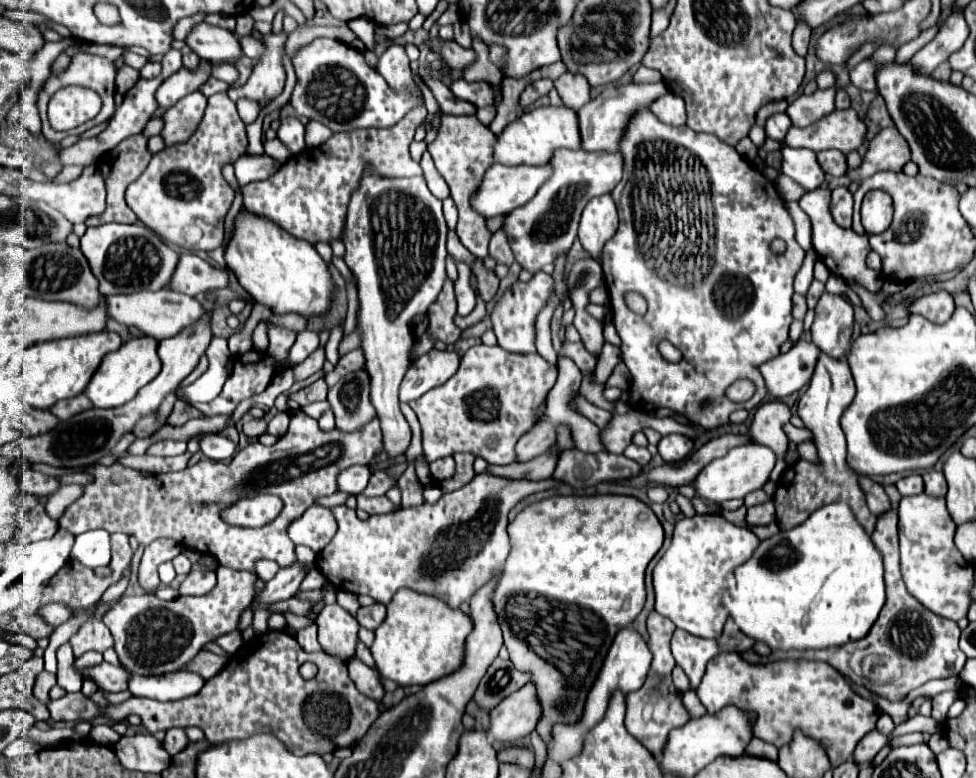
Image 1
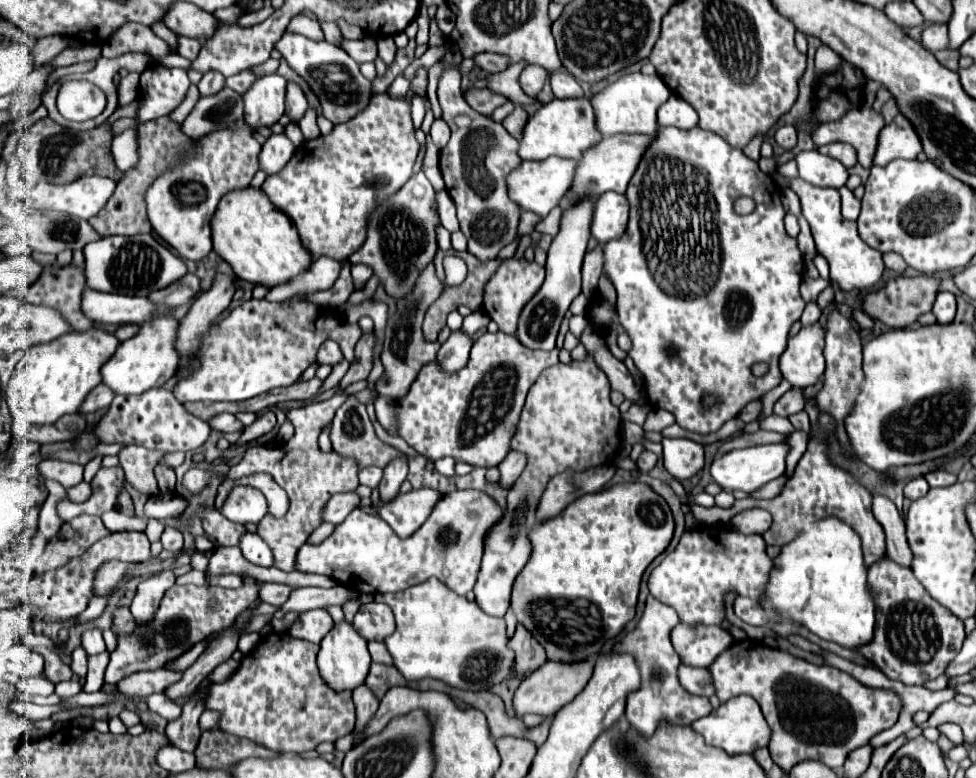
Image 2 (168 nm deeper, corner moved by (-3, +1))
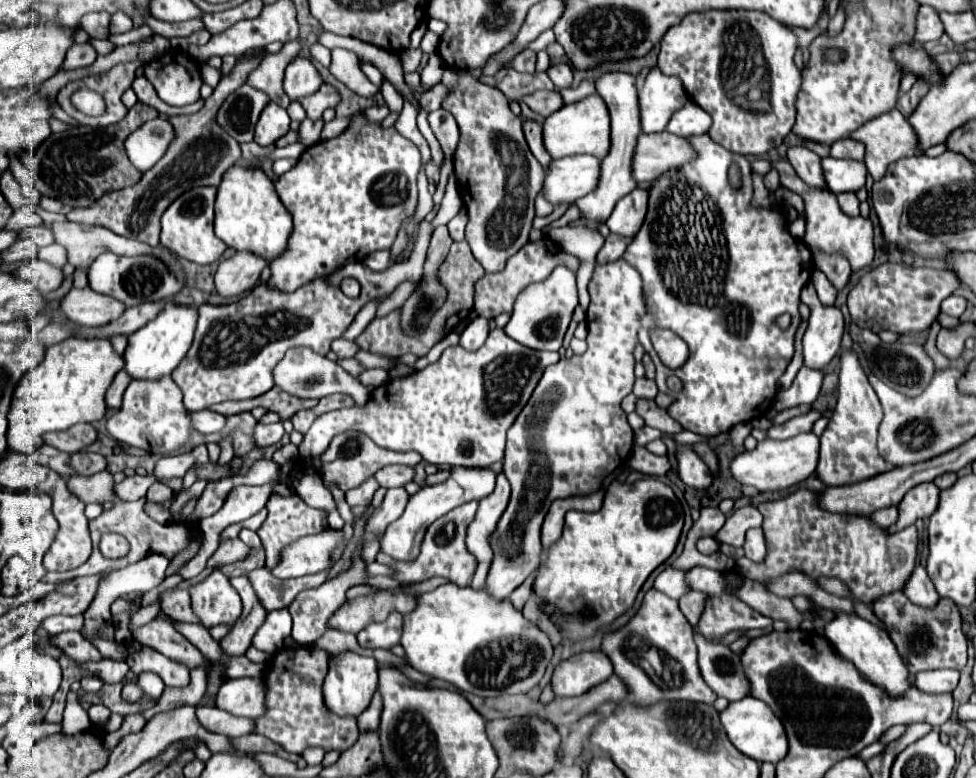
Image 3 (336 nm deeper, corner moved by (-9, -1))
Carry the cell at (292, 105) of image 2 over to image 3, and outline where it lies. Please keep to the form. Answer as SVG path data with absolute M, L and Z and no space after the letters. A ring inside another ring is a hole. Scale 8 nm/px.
M297 56L285 70L283 90L291 100L313 94L323 84L323 78L309 58Z

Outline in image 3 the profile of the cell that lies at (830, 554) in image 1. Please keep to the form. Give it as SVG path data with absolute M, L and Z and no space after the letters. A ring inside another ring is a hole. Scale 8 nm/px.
M837 612L835 620L827 622L825 636L831 640L831 644L837 648L837 652L843 658L847 658L847 660L851 660L855 664L857 672L863 674L863 678L867 682L871 682L873 686L883 688L889 698L899 698L899 696L903 696L911 688L909 670L907 670L903 658L895 650L895 644L891 642L889 634L885 630L881 630L879 626L859 618L857 614Z

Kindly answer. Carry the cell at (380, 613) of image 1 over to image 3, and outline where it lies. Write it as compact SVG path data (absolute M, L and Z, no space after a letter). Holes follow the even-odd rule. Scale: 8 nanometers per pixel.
M391 612L385 622L373 622L365 630L357 634L357 640L363 648L393 648L399 644L403 634L403 616L399 612Z

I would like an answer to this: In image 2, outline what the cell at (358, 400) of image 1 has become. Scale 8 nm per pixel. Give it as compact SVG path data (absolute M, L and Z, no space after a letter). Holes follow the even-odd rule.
M347 396L345 404L337 410L333 422L331 422L331 442L333 442L333 450L339 452L341 456L353 456L359 460L361 468L365 466L379 466L383 468L389 460L393 460L395 456L399 456L401 452L395 450L393 446L381 442L377 436L375 436L375 428L367 416L367 410L365 410L365 404L355 396Z

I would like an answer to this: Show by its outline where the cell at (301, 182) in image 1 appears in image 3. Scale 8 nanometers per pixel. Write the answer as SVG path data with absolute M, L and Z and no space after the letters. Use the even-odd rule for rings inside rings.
M357 116L353 124L337 138L323 140L307 148L299 162L279 176L275 188L283 206L293 216L293 232L289 236L285 252L277 256L271 268L271 280L279 290L297 290L305 282L317 276L333 274L349 262L363 262L371 252L391 248L401 224L413 214L417 206L417 174L421 170L419 148L401 136L395 128L381 128L379 124L367 124L363 116Z

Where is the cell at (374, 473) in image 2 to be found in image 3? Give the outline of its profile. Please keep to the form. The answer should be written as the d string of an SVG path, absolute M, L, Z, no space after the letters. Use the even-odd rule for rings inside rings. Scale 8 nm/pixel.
M393 464L393 466L385 466L383 470L379 470L375 474L375 478L385 488L405 486L407 482L411 482L415 478L415 468L413 466L403 466L403 464Z

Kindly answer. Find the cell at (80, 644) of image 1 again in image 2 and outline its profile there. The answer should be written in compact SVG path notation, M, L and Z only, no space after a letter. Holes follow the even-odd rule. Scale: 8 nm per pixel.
M79 646L79 648L73 650L73 664L71 664L71 670L73 670L75 676L85 678L85 674L87 674L87 652L83 650L83 646Z

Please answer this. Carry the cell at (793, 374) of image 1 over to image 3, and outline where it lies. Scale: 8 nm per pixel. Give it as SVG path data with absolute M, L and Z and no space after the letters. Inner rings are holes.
M811 282L803 288L801 300L811 308L809 328L803 336L803 356L805 356L803 364L813 366L815 370L823 370L841 346L841 336L845 332L845 318L839 308L825 306L819 302Z

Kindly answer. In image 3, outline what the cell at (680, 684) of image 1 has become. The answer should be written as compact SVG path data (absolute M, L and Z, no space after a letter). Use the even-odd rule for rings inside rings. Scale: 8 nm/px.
M693 628L693 638L699 650L699 668L707 686L729 702L749 696L751 684L743 674L741 660L731 648L709 642L705 636Z

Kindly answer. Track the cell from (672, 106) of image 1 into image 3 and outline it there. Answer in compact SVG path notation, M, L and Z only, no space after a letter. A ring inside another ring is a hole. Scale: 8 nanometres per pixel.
M689 100L681 110L673 114L667 130L677 136L699 136L705 134L709 126L711 126L711 116L701 106Z

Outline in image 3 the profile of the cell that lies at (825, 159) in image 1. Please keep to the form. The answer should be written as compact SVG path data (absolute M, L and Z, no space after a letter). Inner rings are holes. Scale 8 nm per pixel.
M843 138L837 140L831 146L831 156L833 158L853 158L853 160L863 160L865 154L865 146L859 140L851 140L851 138Z

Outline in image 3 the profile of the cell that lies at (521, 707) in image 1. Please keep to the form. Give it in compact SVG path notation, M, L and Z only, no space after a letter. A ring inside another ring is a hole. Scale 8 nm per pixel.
M581 652L563 660L553 672L553 692L557 696L579 696L605 682L613 674L613 664L603 652Z

